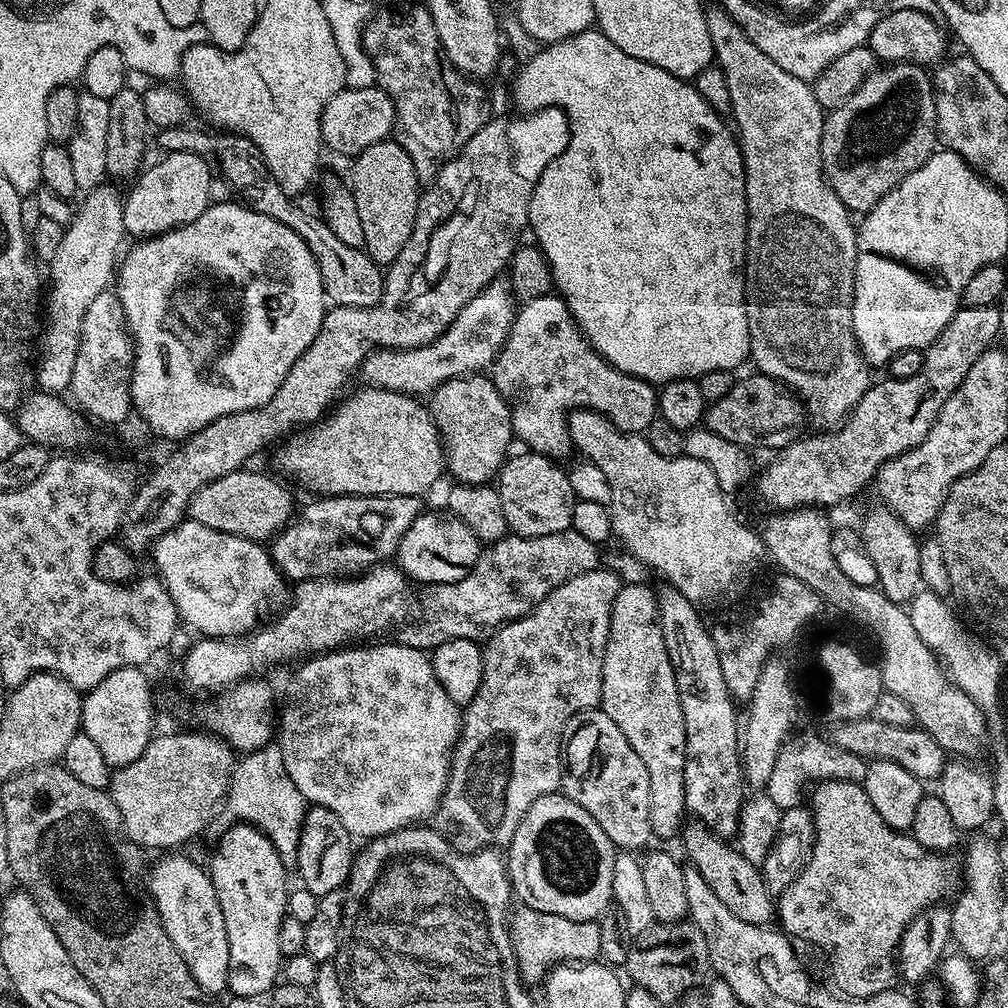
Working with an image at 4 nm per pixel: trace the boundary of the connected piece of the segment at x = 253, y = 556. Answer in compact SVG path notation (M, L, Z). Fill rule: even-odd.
M191 518L185 519L174 530L170 530L162 536L162 538L156 540L156 543L152 545L150 549L150 555L152 560L156 563L159 579L164 581L164 589L170 594L170 598L174 602L176 607L177 617L181 621L184 620L193 628L194 631L200 632L201 637L204 638L223 638L226 636L243 636L255 629L257 625L261 623L262 617L260 617L260 611L264 608L264 603L267 600L272 600L280 591L283 590L284 584L286 585L285 577L282 575L279 568L271 560L269 551L265 548L263 543L247 540L241 536L235 536L234 534L222 534L222 530L210 530L210 526L202 526L202 522L194 522Z

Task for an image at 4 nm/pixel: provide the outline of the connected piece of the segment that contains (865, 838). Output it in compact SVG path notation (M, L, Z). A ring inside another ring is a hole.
M825 780L817 783L814 791L816 793L812 796L810 811L812 821L816 823L816 841L812 847L812 856L808 860L806 867L800 871L798 878L794 878L791 886L785 892L780 893L778 897L778 924L779 920L781 924L779 924L779 927L789 937L795 938L797 941L809 940L810 943L818 944L824 950L825 954L828 955L829 962L832 963L832 976L836 979L837 984L835 984L835 987L843 995L857 1000L863 996L882 994L889 991L895 985L892 983L898 980L898 949L906 926L910 926L910 922L923 908L941 903L945 899L943 896L955 884L957 887L961 883L961 869L958 867L957 861L955 864L951 860L953 858L951 855L942 852L931 852L929 848L922 846L908 832L895 832L890 826L886 826L886 822L882 822L882 814L878 814L878 810L874 810L874 805L870 803L870 798L864 793L861 785L854 782L846 782L845 780Z

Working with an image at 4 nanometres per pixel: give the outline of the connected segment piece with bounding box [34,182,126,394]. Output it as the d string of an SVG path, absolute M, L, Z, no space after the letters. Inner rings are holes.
M104 182L89 191L76 217L67 221L62 238L62 247L58 254L47 265L46 276L52 279L52 285L46 288L46 315L42 320L42 331L38 336L38 367L34 372L34 384L39 391L53 394L64 394L71 389L74 378L74 362L78 362L78 346L80 345L80 331L82 322L86 318L86 310L90 310L90 302L98 298L98 294L109 291L114 280L114 273L118 268L118 257L121 255L120 243L126 240L124 230L124 196L111 183Z

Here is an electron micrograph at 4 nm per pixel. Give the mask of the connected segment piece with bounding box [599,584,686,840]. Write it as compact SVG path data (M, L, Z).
M626 584L621 587L619 594L614 598L614 606L610 614L610 630L608 631L608 641L604 647L604 665L602 666L602 694L600 695L599 707L608 715L610 722L626 734L626 742L634 746L634 754L642 758L642 763L646 765L646 774L650 774L650 826L653 837L668 840L672 835L681 831L686 820L686 809L684 799L686 798L686 786L684 785L684 755L686 754L686 726L682 718L682 702L678 702L678 682L674 682L674 666L670 662L670 654L666 654L666 642L662 638L660 629L660 611L656 605L656 592L648 584Z

